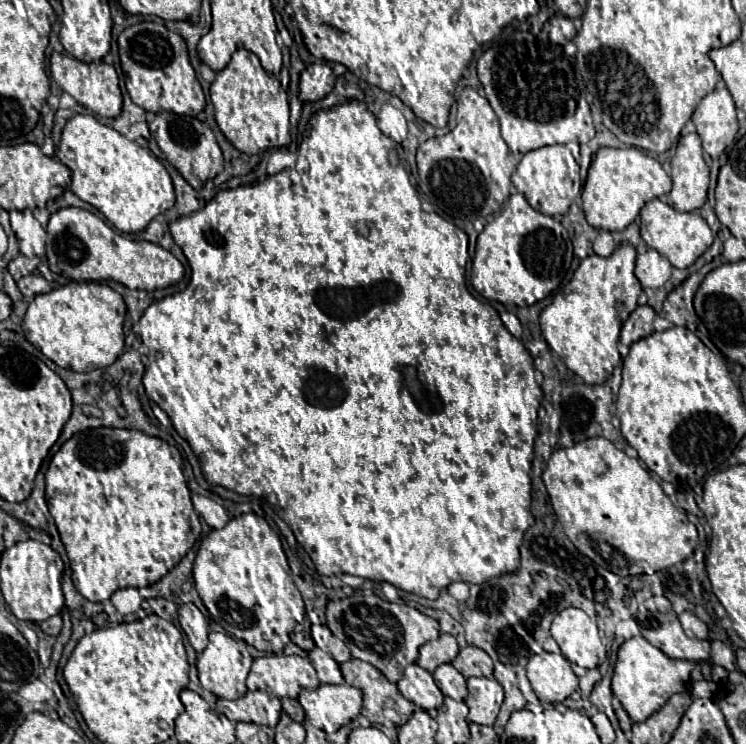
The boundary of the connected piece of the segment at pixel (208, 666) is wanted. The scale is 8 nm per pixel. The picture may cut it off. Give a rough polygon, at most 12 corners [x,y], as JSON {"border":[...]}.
{"border":[[211,632],[197,658],[201,686],[237,700],[253,658],[243,640]]}

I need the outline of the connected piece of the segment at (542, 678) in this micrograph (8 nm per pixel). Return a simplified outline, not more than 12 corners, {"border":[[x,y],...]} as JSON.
{"border":[[563,654],[529,658],[541,702],[563,702],[579,680]]}

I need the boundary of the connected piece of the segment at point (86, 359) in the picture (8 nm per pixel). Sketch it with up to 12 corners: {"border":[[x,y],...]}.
{"border":[[113,288],[39,294],[27,340],[73,372],[123,352],[127,306]]}

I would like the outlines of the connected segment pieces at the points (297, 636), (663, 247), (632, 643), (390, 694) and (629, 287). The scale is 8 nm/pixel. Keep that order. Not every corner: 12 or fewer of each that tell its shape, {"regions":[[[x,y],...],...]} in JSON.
{"regions":[[[293,632],[291,641],[307,652],[315,647],[308,632]],[[659,198],[641,208],[641,238],[681,270],[713,244],[699,214]],[[643,636],[619,648],[611,688],[633,722],[689,688],[695,664]],[[341,664],[347,684],[363,692],[361,714],[371,724],[405,724],[415,706],[375,666]],[[635,248],[587,256],[541,312],[551,350],[585,384],[622,362],[637,308]]]}

